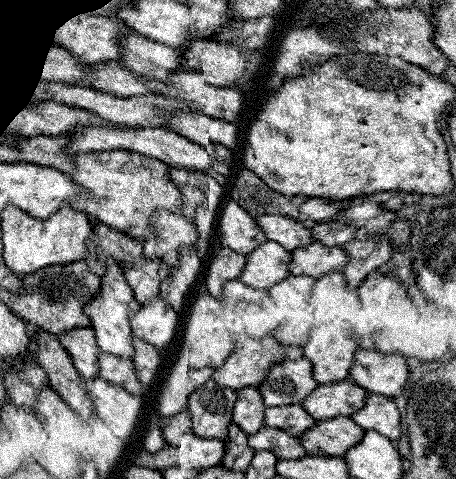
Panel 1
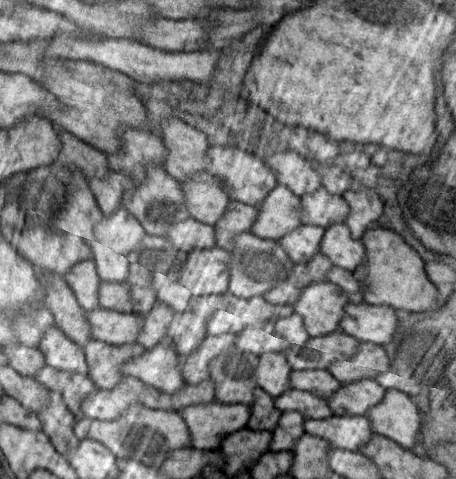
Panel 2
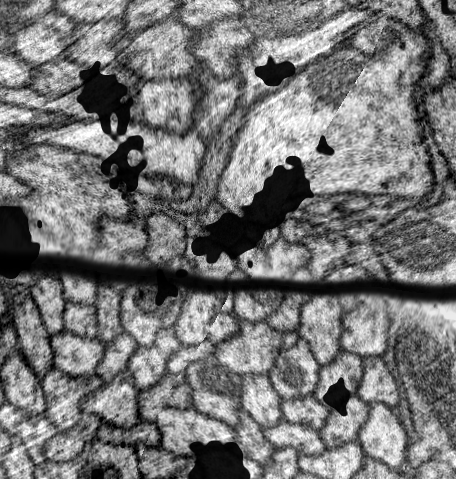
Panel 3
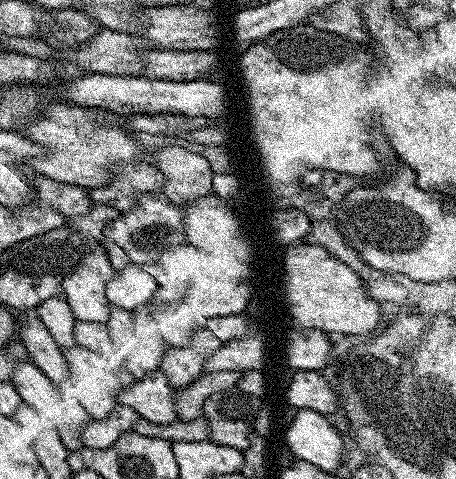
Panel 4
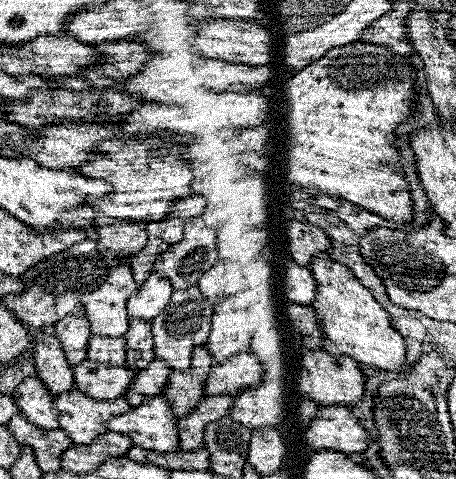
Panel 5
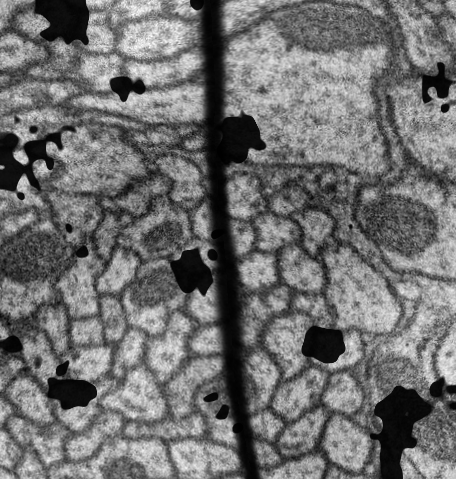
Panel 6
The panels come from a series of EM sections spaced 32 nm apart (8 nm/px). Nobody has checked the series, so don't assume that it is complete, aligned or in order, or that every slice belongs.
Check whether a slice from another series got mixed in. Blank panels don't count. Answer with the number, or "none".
none

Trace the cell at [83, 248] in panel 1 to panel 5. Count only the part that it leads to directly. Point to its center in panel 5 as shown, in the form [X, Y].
[19, 247]

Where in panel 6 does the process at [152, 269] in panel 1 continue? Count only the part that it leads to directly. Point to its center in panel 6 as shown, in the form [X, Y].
[106, 237]

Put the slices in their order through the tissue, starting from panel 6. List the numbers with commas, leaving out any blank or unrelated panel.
6, 5, 4, 3, 2, 1

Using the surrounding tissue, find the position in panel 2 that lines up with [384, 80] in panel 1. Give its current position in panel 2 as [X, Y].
[385, 13]

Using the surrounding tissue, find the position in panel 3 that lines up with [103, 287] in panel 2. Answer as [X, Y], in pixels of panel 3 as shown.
[66, 305]

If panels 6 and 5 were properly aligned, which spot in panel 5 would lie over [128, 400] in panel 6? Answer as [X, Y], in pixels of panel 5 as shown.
[142, 428]

